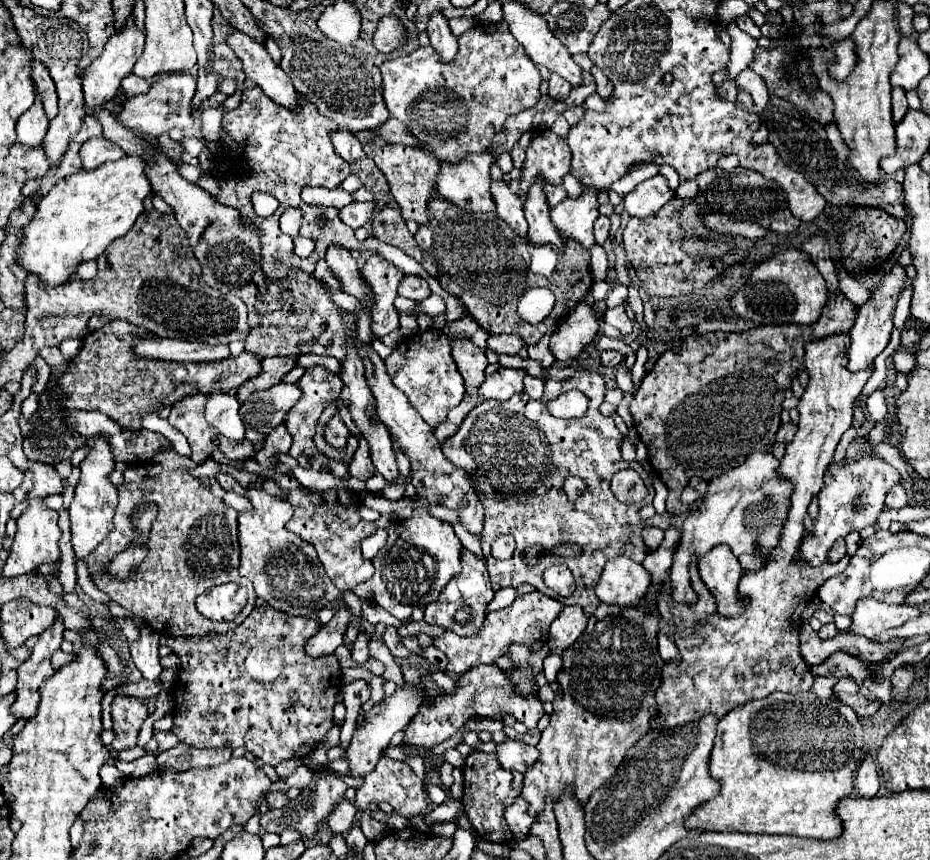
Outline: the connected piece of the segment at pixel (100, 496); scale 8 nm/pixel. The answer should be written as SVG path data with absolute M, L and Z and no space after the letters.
M94 436L88 440L90 452L80 462L80 482L76 486L76 496L70 506L70 528L72 528L72 546L76 558L86 558L114 528L112 518L116 510L118 490L110 482L110 472L114 470L114 454L110 452L108 440L102 440L102 436Z

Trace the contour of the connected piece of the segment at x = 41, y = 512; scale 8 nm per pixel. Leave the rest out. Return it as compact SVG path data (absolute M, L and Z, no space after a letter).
M28 500L28 502L30 502L30 508L18 518L18 530L14 536L10 558L6 560L6 566L2 568L4 578L16 578L22 574L30 574L30 572L36 572L40 564L52 564L60 560L58 514L48 510L42 500Z

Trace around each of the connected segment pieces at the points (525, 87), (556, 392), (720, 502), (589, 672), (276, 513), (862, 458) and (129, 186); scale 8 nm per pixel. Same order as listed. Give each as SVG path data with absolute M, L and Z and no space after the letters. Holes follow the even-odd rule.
M500 20L490 28L472 26L472 30L466 30L460 36L458 58L452 64L442 64L438 60L438 54L430 46L420 46L408 56L392 58L380 64L384 80L384 100L390 114L410 128L420 148L432 152L442 162L446 160L456 164L470 152L486 152L490 148L490 136L502 130L502 120L534 107L540 98L538 88L542 80L538 66L528 58L522 44L510 34L504 24L506 22Z
M596 370L576 372L570 380L546 380L542 400L532 400L524 392L514 394L506 402L484 400L470 410L456 434L442 442L444 456L454 466L468 472L476 486L476 494L484 504L486 516L480 544L492 584L518 588L522 582L528 582L536 590L552 596L554 592L542 582L542 572L554 562L564 562L574 574L576 590L568 598L560 596L560 602L566 606L582 606L586 616L592 616L600 606L594 586L600 580L604 564L614 556L628 556L634 562L642 562L648 554L640 536L644 528L642 518L638 516L640 506L626 506L616 500L610 490L612 476L624 468L634 468L642 476L648 492L642 505L650 503L655 495L652 480L644 468L622 460L622 434L614 420L600 412L604 396L606 382ZM568 390L580 390L590 404L582 418L558 420L550 416L546 404ZM566 476L580 476L586 480L586 492L576 502L570 502L564 492ZM500 534L512 534L516 538L516 550L510 560L496 560L490 554L490 546ZM532 544L542 544L546 550L554 550L560 544L578 544L582 552L576 558L556 558L548 554L538 566L528 568L522 562L522 550Z
M758 452L752 454L738 468L732 468L730 472L710 482L704 498L688 514L684 522L680 546L674 552L670 580L672 580L672 598L676 602L694 602L698 598L690 586L690 572L688 572L694 554L702 556L716 544L728 544L734 556L740 554L756 556L756 552L766 554L776 546L780 538L780 530L786 522L786 514L790 508L790 494L792 494L792 484L780 480L776 474L778 464L780 462L772 456L772 452L766 454ZM756 542L760 542L762 550L756 548Z
M636 604L634 608L622 608L618 614L608 614L606 618L598 620L592 632L584 632L574 646L562 652L562 668L556 678L562 692L556 694L550 724L542 730L540 742L536 744L540 758L524 772L522 796L530 802L530 816L536 818L538 812L542 812L546 794L558 800L568 784L574 786L576 798L586 804L590 794L616 774L628 748L650 730L650 720L658 714L654 692L658 690L664 666L662 658L658 656L658 630L658 616L646 612L642 604Z
M248 490L246 498L252 502L252 510L238 514L240 576L254 584L256 594L264 598L268 606L288 616L316 618L320 608L332 606L342 594L322 570L314 548L286 530L286 522L292 518L294 508L286 500L274 498L264 490Z
M864 450L850 462L836 462L830 464L824 472L824 488L818 496L820 500L820 514L814 524L814 536L806 536L802 542L802 560L806 560L810 566L820 566L826 560L828 550L838 538L846 538L846 534L854 530L862 530L866 526L872 526L880 512L884 510L884 498L886 492L900 482L900 474L894 466L886 464L878 454L872 450Z
M124 156L118 162L102 164L98 170L90 170L90 172L80 170L68 176L66 180L58 182L56 186L52 186L52 190L46 196L42 196L42 200L38 202L30 224L26 224L22 230L24 236L16 250L16 264L20 264L26 272L36 274L46 286L54 288L68 282L82 262L100 256L106 250L106 246L116 238L124 236L132 228L136 218L144 212L142 202L152 192L144 170L146 170L146 162L140 156Z

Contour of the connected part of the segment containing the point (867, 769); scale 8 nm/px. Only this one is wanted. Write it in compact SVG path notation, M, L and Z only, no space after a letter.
M866 754L866 758L858 766L858 776L856 776L854 788L864 798L874 798L876 792L878 792L878 788L880 788L878 772L876 772L876 766L874 766L874 760L872 760L870 754Z

